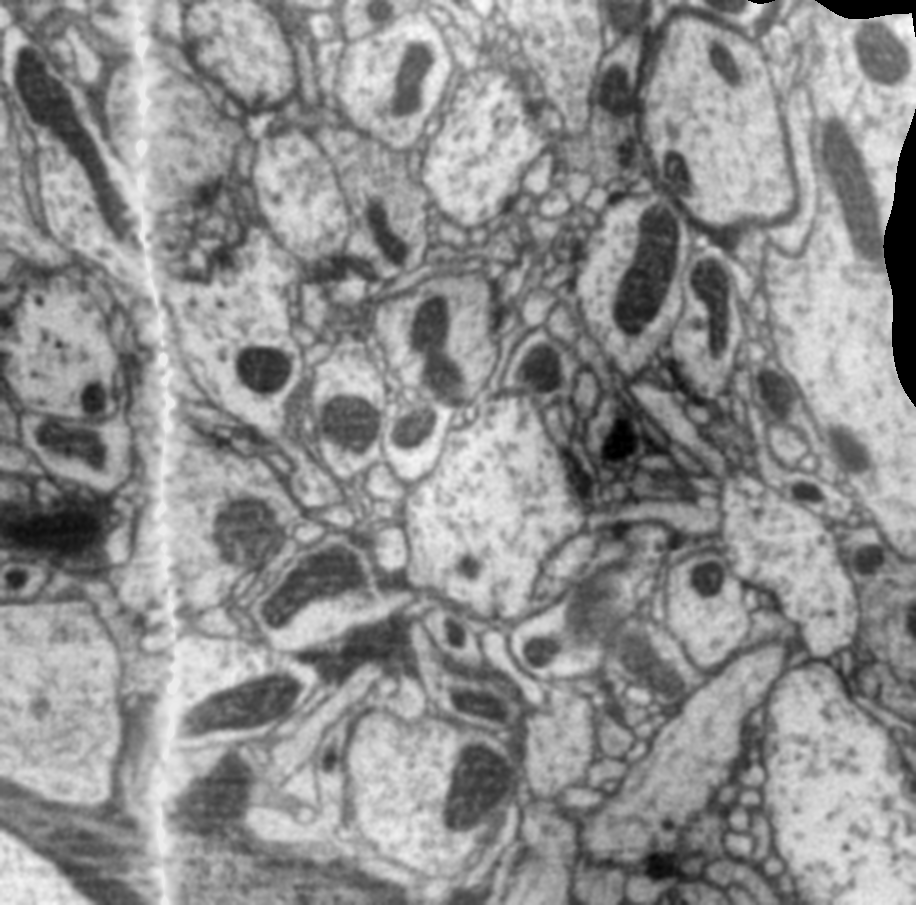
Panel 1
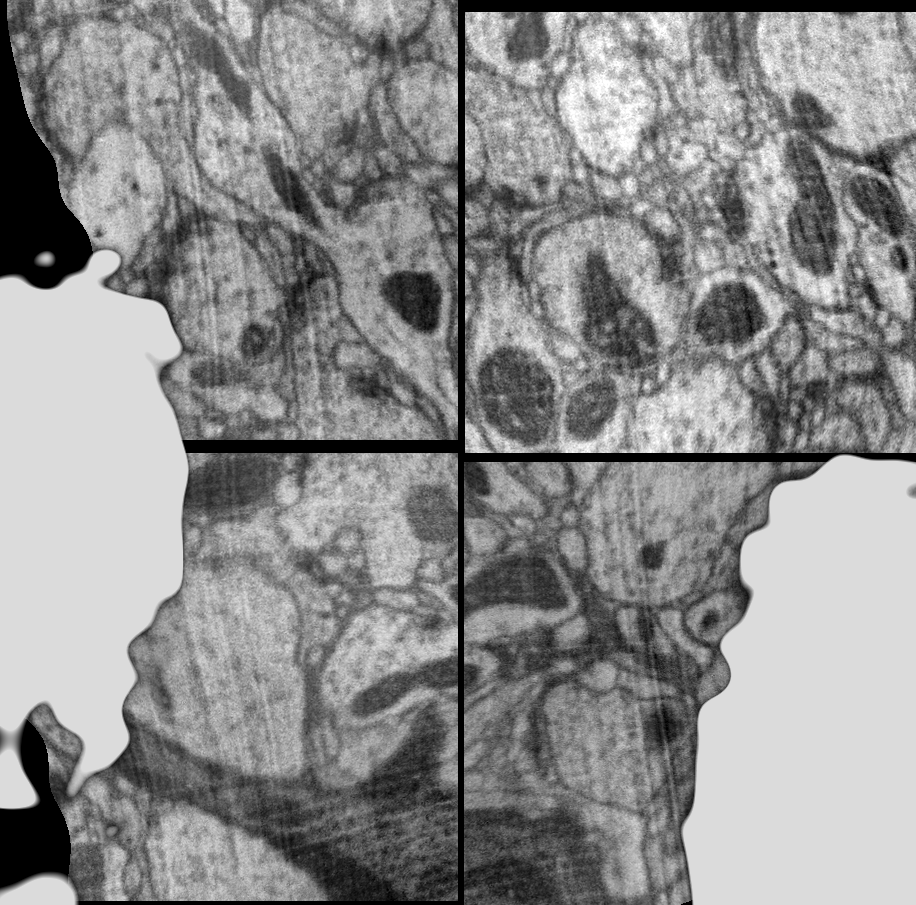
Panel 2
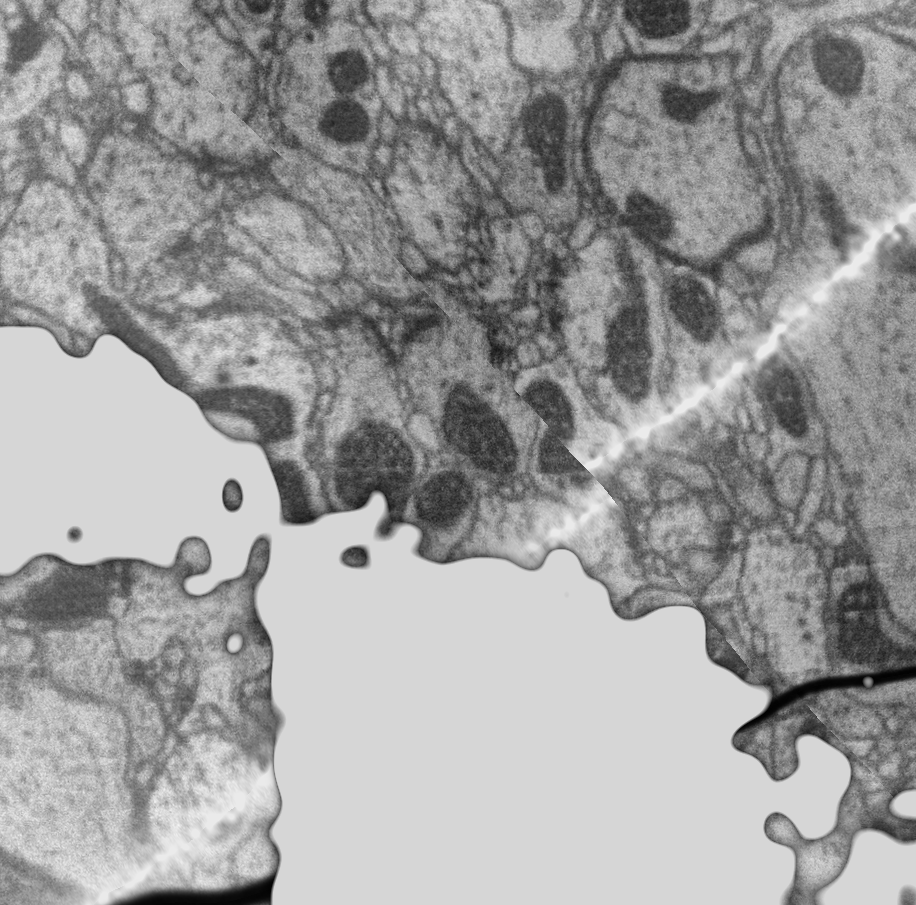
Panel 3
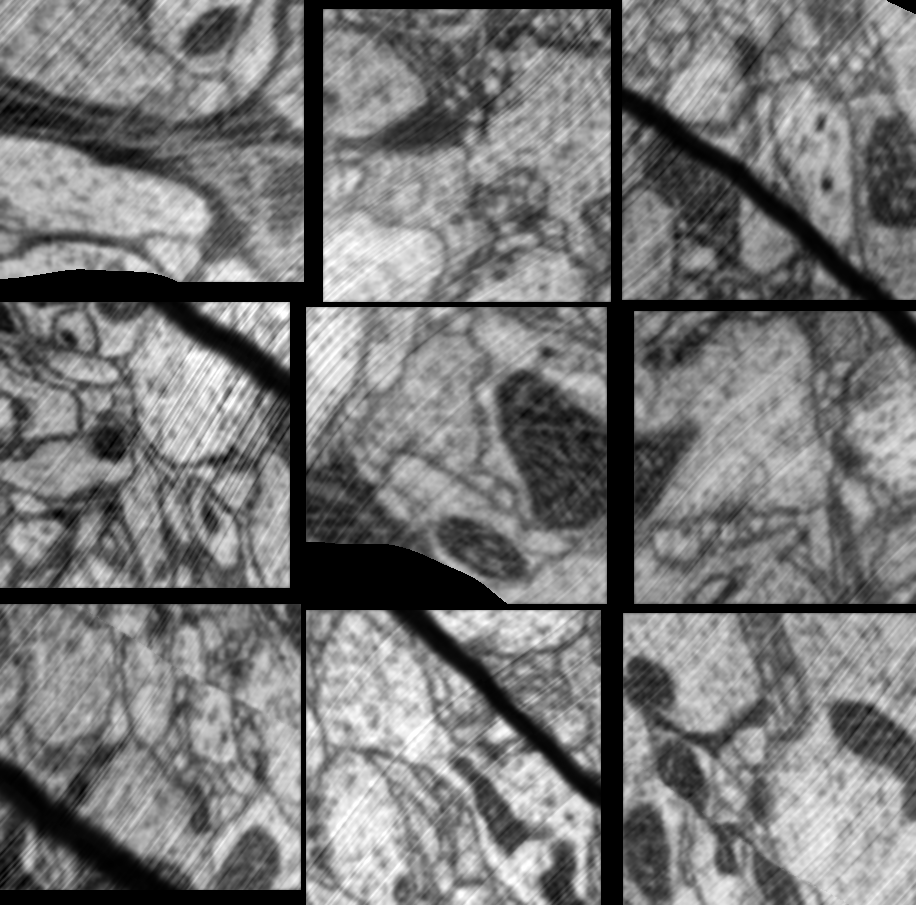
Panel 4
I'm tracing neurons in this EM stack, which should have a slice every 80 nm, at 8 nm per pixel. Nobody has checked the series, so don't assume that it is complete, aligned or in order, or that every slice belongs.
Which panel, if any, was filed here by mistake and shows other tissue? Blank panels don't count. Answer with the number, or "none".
none

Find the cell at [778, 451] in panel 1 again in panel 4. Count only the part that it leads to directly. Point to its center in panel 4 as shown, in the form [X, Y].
[803, 27]

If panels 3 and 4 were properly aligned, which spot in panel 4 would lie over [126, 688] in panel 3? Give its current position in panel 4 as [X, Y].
[466, 209]

